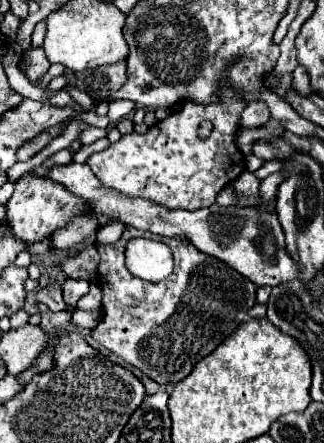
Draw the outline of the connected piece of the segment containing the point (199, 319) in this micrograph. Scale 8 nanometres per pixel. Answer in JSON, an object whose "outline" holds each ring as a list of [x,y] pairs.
{"outline":[[[152,233],[144,235],[148,239],[158,239],[170,247],[174,255],[174,271],[166,279],[156,283],[136,279],[124,265],[124,251],[128,243],[126,239],[120,237],[116,243],[108,245],[96,241],[94,245],[102,257],[98,267],[98,283],[102,289],[102,321],[92,329],[92,337],[102,347],[124,359],[128,365],[138,367],[152,381],[168,385],[188,377],[200,359],[210,355],[220,345],[220,341],[224,341],[240,323],[248,321],[248,309],[256,303],[256,285],[220,259],[198,251],[188,241],[158,237]]]}

